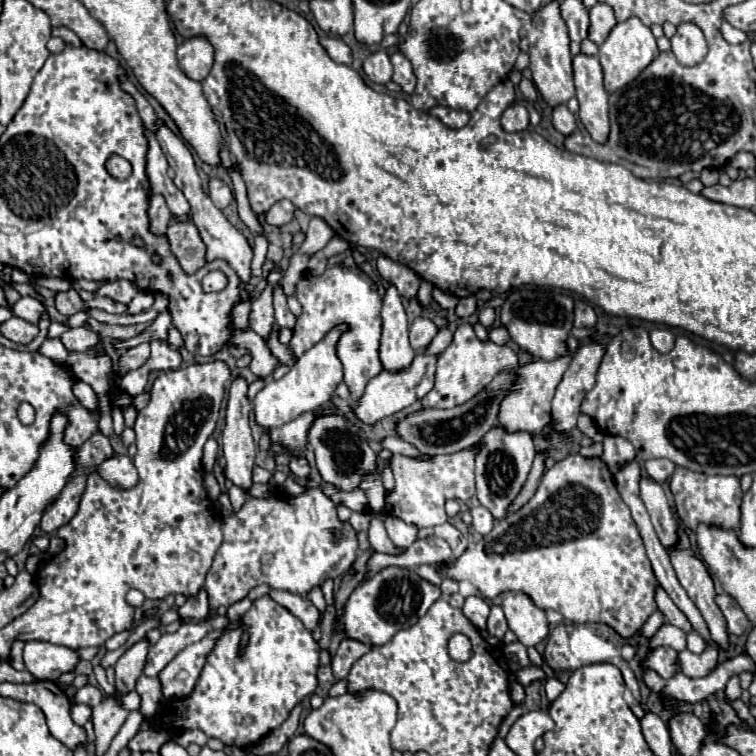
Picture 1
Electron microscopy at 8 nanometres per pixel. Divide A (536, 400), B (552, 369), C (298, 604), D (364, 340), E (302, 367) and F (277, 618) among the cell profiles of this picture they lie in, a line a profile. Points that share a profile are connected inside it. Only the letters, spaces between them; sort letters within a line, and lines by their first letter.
A B
C
D
E
F

